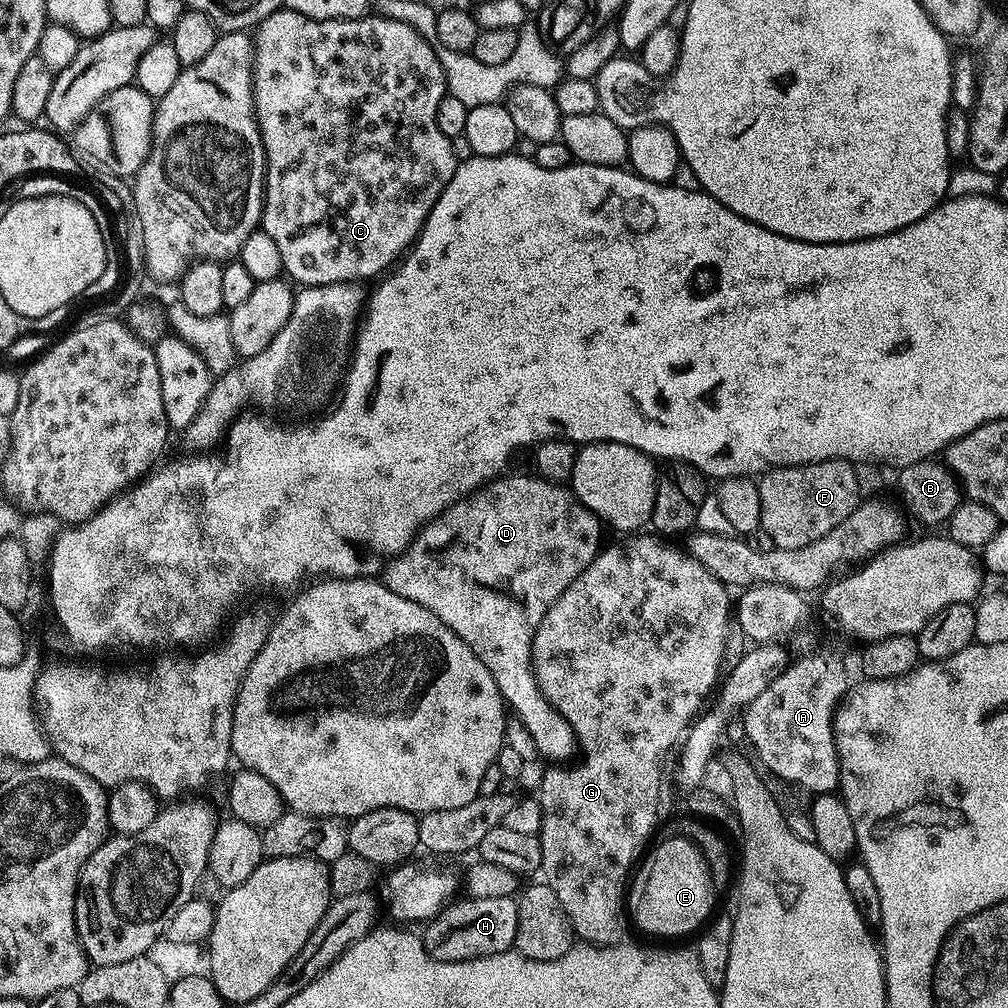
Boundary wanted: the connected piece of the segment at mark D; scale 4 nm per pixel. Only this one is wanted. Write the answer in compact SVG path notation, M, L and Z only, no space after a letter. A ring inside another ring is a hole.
M532 475L533 477L507 476L485 483L476 491L468 493L464 499L456 501L455 504L449 505L443 512L437 513L432 520L424 524L413 536L411 543L399 555L393 556L387 561L382 572L382 582L394 594L398 594L410 602L418 602L418 606L430 610L430 614L434 614L434 618L438 618L454 634L458 634L458 638L462 638L462 642L466 642L466 646L470 646L470 650L474 650L474 654L483 662L486 670L490 670L490 674L498 686L500 695L504 697L507 707L511 711L512 708L516 711L514 712L515 719L523 723L526 730L529 731L537 753L540 756L544 755L548 760L552 760L548 762L553 765L560 766L566 762L563 760L568 760L575 754L578 741L570 722L566 722L564 715L557 712L549 704L543 692L540 691L538 677L532 666L532 638L538 630L542 618L550 610L552 603L588 569L597 552L601 551L600 528L602 529L602 521L582 501L576 499L563 483L537 478L535 475Z

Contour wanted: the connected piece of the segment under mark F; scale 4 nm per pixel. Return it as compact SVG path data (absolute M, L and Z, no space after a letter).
M819 460L813 464L785 464L765 471L758 480L760 497L762 498L762 518L760 526L774 538L776 548L798 550L802 546L810 546L810 542L818 542L822 534L830 534L834 526L838 526L861 503L862 493L858 486L856 469L847 460Z

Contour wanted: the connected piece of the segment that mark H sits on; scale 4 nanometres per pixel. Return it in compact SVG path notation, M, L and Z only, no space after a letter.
M513 897L482 898L473 900L463 898L457 904L449 903L440 913L432 917L428 928L422 932L424 949L442 962L462 962L479 956L489 956L507 952L516 943L518 930L518 910Z

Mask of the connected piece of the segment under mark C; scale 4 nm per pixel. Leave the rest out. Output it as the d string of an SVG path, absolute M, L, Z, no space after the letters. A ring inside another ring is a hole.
M283 7L256 25L251 74L252 106L256 113L256 125L260 127L260 140L264 143L266 165L262 230L274 238L278 254L282 254L284 272L297 285L362 282L366 276L379 277L383 268L391 269L402 254L411 249L416 237L424 229L434 202L438 202L442 190L450 182L458 155L452 149L453 141L442 134L442 130L438 130L438 102L442 102L446 94L446 85L444 71L436 57L436 48L430 40L428 45L428 40L425 33L414 30L406 22L388 20L375 14L367 14L358 20L315 20Z

